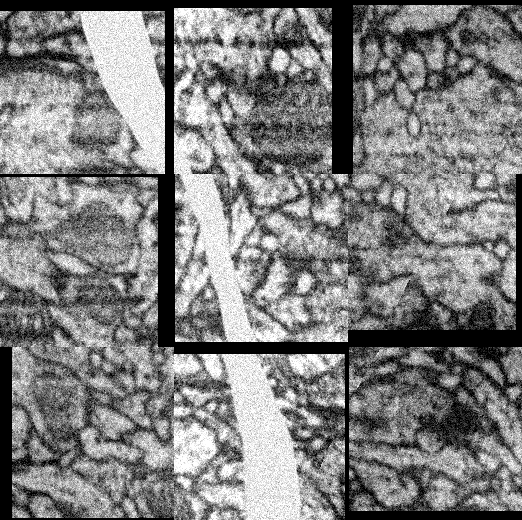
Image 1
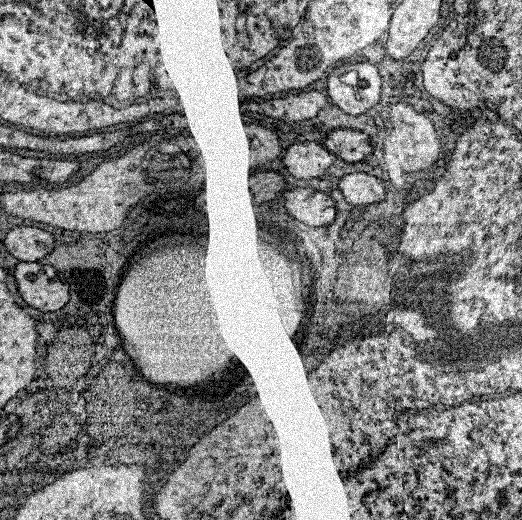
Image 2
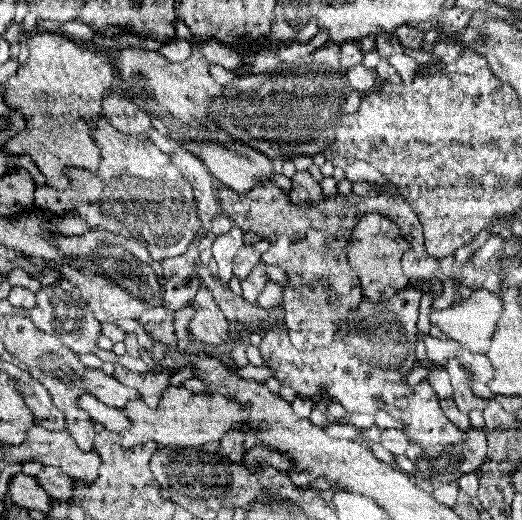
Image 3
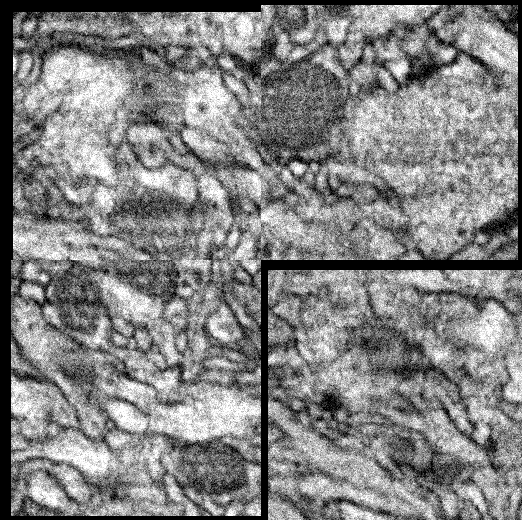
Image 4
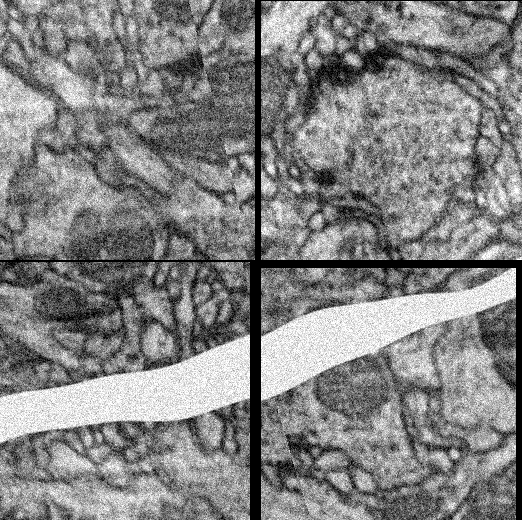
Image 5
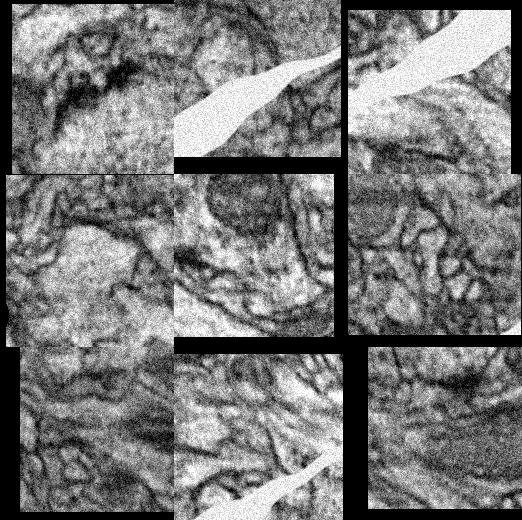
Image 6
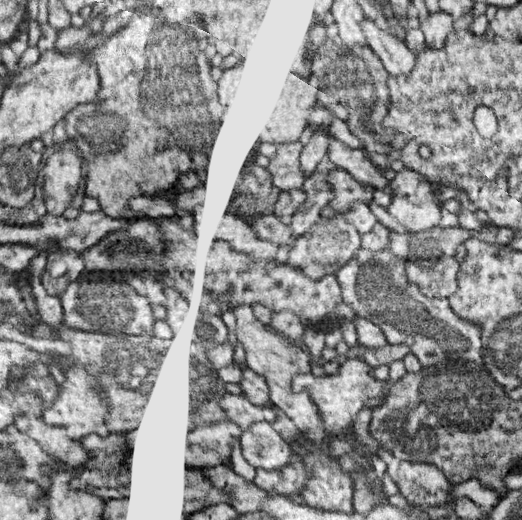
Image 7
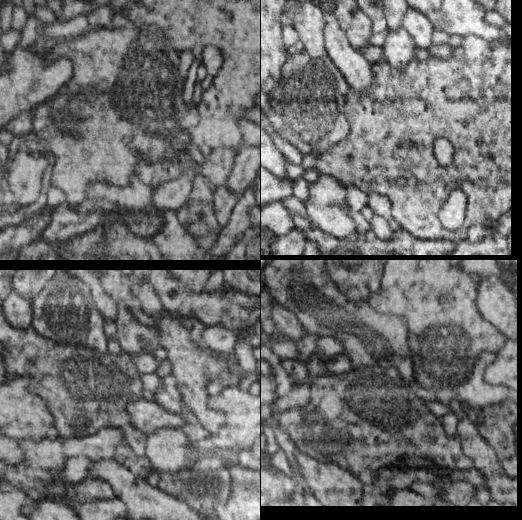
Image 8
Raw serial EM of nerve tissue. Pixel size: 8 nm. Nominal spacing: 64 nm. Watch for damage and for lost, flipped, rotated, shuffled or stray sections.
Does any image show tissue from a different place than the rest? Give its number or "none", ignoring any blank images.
2

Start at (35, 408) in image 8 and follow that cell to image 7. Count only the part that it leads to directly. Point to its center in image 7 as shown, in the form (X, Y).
(82, 410)

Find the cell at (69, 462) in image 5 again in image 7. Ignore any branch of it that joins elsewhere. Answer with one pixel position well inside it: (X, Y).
(243, 412)

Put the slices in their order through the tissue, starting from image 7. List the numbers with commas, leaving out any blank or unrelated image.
7, 8, 1, 4, 3, 6, 5

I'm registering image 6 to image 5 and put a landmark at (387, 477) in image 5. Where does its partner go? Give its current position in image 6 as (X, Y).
(280, 300)

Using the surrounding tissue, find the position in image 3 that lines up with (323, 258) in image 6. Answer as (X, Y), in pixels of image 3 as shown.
(457, 400)

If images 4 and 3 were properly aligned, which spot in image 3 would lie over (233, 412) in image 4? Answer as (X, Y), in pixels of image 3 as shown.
(223, 417)

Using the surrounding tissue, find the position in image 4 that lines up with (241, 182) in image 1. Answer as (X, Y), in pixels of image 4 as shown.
(249, 185)

